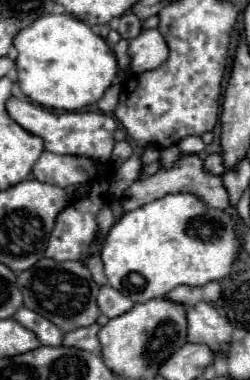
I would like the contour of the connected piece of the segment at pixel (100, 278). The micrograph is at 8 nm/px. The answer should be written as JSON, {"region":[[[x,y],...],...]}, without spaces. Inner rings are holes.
{"region":[[[94,255],[90,261],[88,261],[88,269],[90,269],[90,273],[92,273],[92,279],[96,281],[96,285],[106,285],[108,283],[108,279],[106,279],[106,275],[104,275],[104,265],[102,265],[102,261],[100,261],[100,255]]]}

